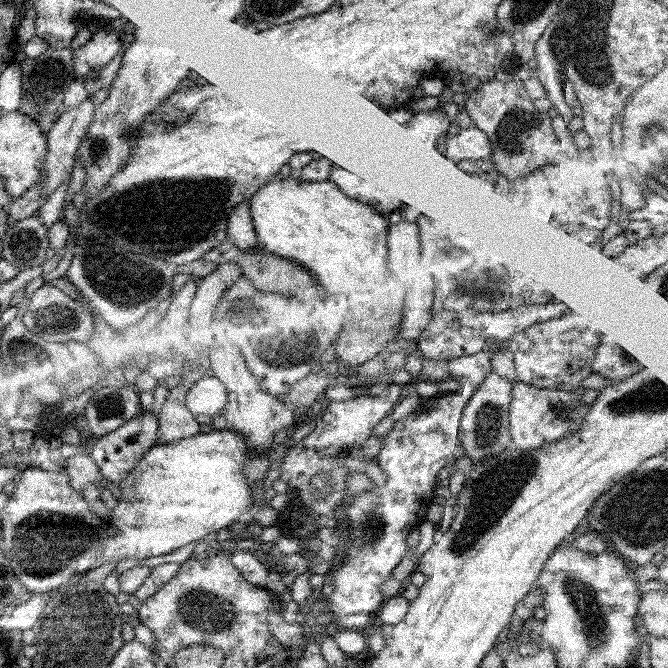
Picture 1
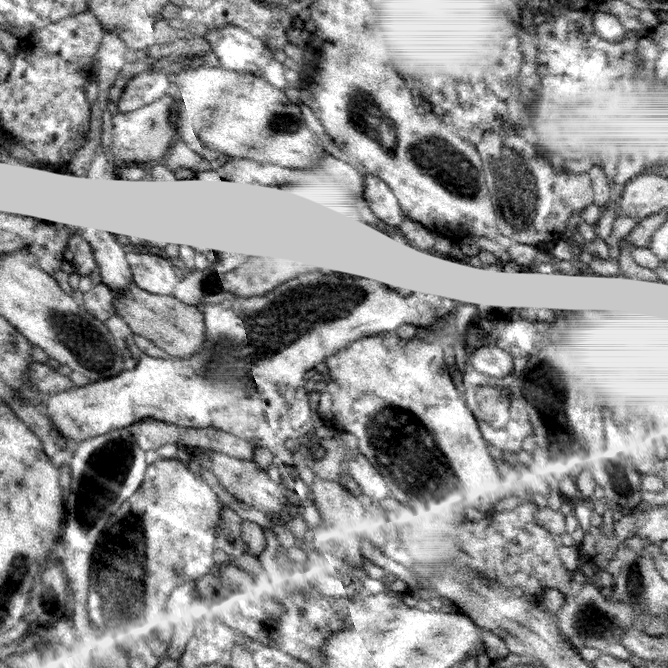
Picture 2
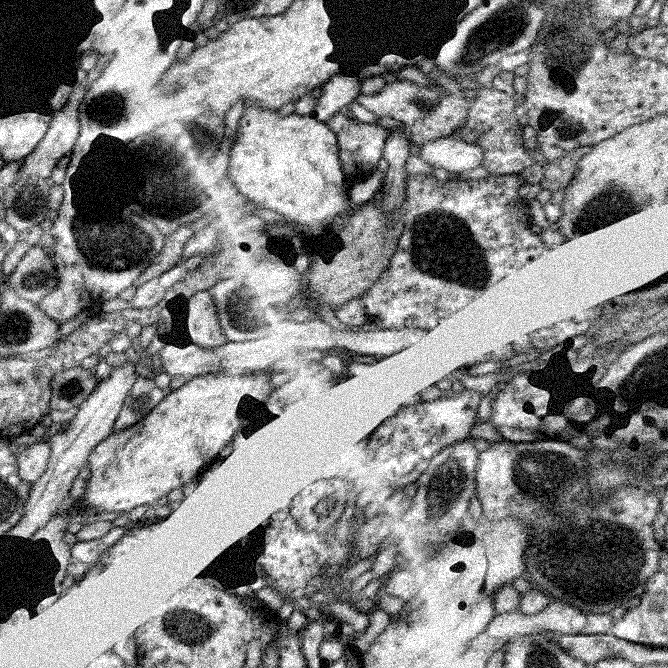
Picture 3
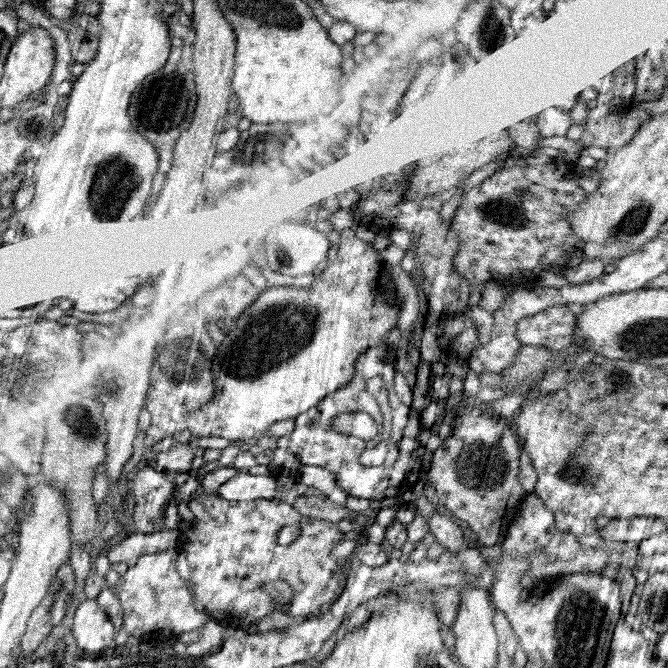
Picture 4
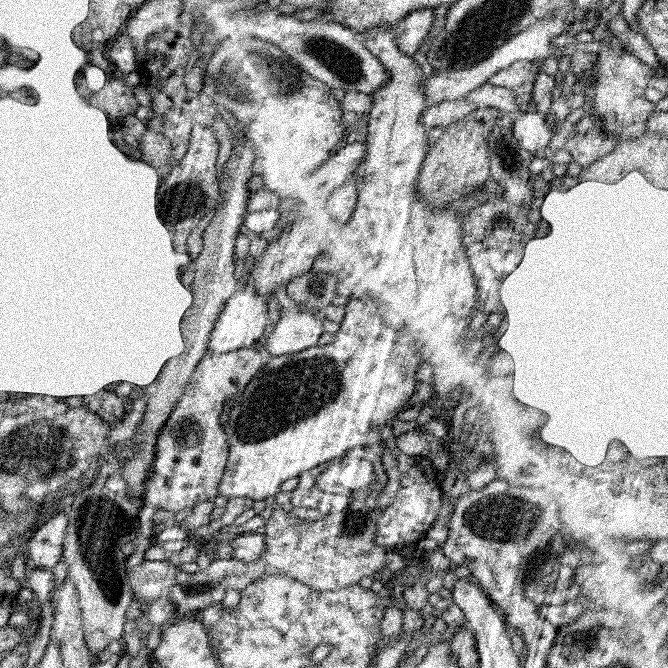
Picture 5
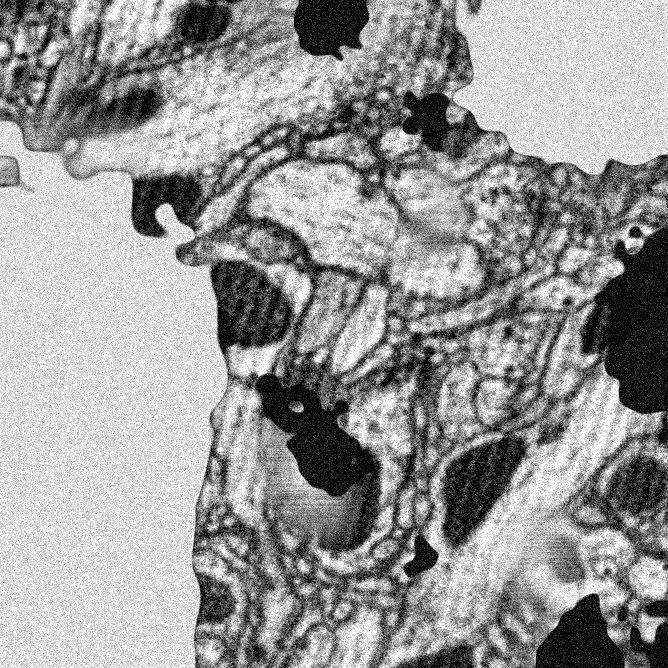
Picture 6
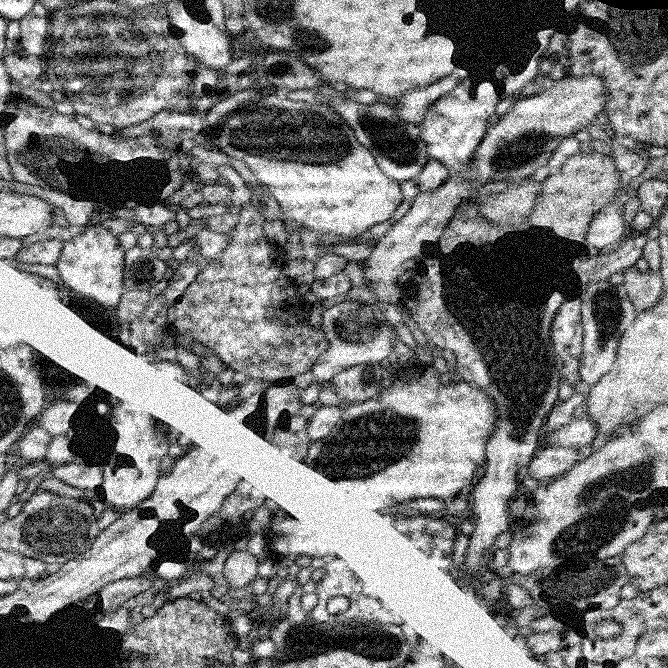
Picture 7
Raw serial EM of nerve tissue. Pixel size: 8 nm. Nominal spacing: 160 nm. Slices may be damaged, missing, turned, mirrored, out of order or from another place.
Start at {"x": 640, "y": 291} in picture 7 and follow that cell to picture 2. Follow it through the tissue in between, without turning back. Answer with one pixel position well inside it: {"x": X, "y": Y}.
{"x": 179, "y": 155}

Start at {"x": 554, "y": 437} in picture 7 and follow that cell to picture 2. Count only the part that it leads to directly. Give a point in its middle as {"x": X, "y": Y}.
{"x": 349, "y": 179}

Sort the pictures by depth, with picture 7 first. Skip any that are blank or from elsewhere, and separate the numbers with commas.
7, 2, 5, 4, 3, 1, 6

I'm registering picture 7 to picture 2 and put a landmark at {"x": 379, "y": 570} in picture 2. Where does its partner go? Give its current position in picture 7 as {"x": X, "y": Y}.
{"x": 238, "y": 381}

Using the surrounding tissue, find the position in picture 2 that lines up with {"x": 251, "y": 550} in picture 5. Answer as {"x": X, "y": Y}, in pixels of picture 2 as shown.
{"x": 591, "y": 475}

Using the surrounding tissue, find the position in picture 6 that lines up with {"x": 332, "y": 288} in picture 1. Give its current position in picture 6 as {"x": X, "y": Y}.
{"x": 316, "y": 254}

